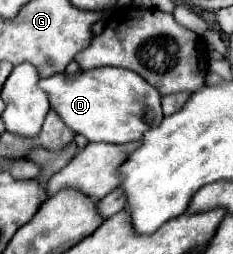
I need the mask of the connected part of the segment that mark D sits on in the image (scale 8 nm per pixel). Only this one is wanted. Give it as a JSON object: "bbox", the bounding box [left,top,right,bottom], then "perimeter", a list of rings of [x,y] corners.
{"bbox":[39,68,161,144],"perimeter":[[[93,68],[83,70],[75,80],[67,82],[61,74],[43,78],[39,86],[49,94],[51,106],[57,110],[61,120],[75,132],[85,136],[89,142],[127,144],[141,140],[145,128],[161,124],[161,94],[153,90],[137,72],[123,68]]]}

